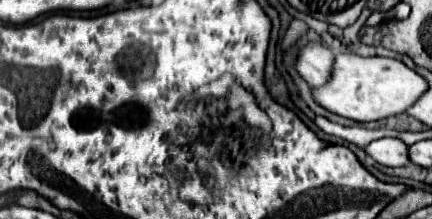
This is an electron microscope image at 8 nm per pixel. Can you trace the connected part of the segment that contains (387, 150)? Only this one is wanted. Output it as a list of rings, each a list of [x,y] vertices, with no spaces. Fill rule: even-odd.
[[[382,138],[366,146],[366,152],[384,166],[406,166],[408,160],[408,146],[396,138]]]

